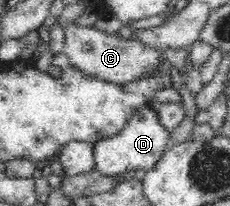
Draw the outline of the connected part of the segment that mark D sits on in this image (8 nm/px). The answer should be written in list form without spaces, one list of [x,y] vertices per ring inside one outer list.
[[[143,108],[139,114],[131,118],[121,134],[94,143],[95,170],[104,177],[132,178],[151,172],[161,162],[162,156],[170,149],[170,132],[159,124],[158,115],[151,108]]]

